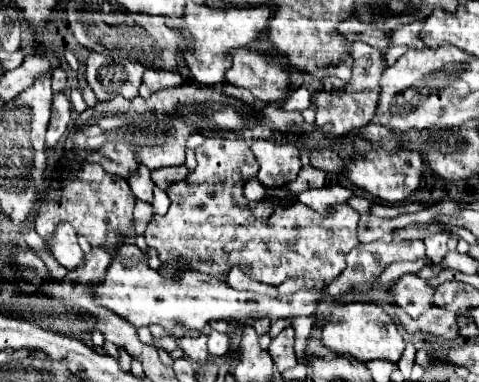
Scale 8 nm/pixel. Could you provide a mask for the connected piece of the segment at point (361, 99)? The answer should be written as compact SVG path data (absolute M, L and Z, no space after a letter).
M342 88L341 94L336 95L330 90L329 93L325 93L323 89L313 91L311 93L311 104L317 108L317 121L315 125L325 125L325 123L331 123L333 129L331 129L331 137L335 135L343 135L355 127L363 127L367 125L373 117L375 117L375 109L377 109L377 99L379 99L379 89L371 89L371 91L349 91L345 93Z

